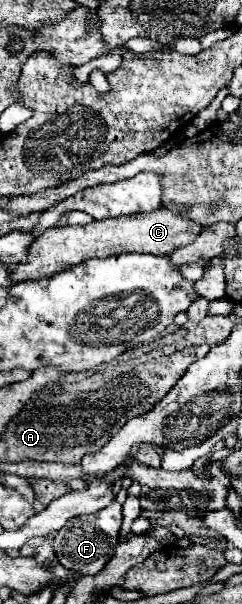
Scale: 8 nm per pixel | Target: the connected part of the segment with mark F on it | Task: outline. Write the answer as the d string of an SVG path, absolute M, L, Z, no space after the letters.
M113 500L105 510L99 510L91 516L77 516L75 520L69 520L67 526L63 526L55 538L53 538L53 550L61 566L73 572L85 574L97 574L115 554L115 546L119 542L119 530L121 530L121 504Z

